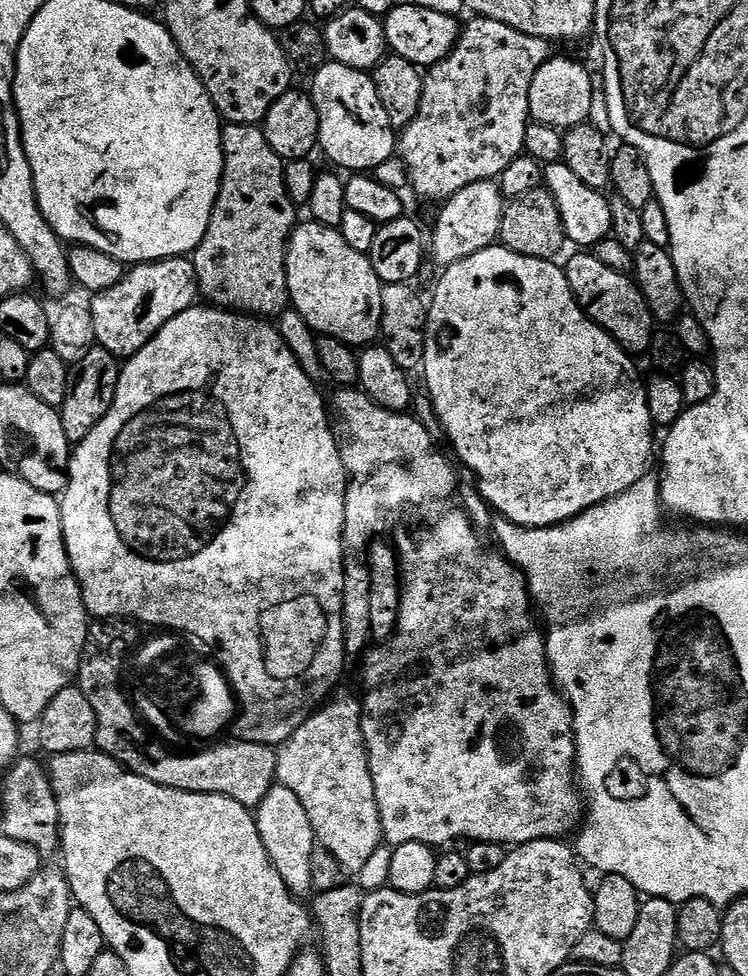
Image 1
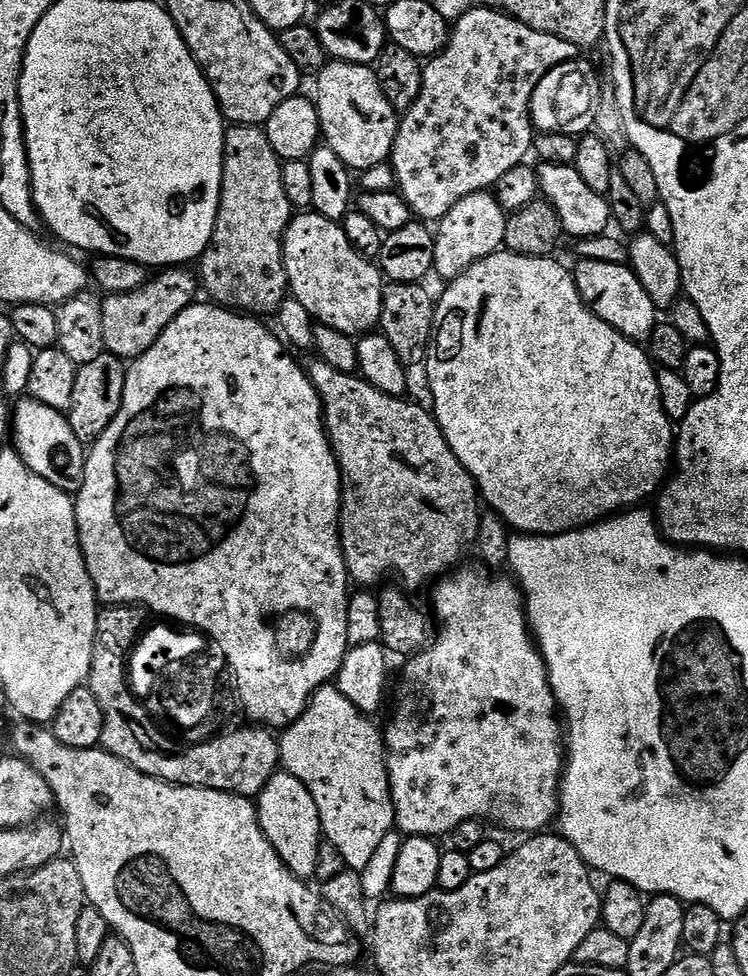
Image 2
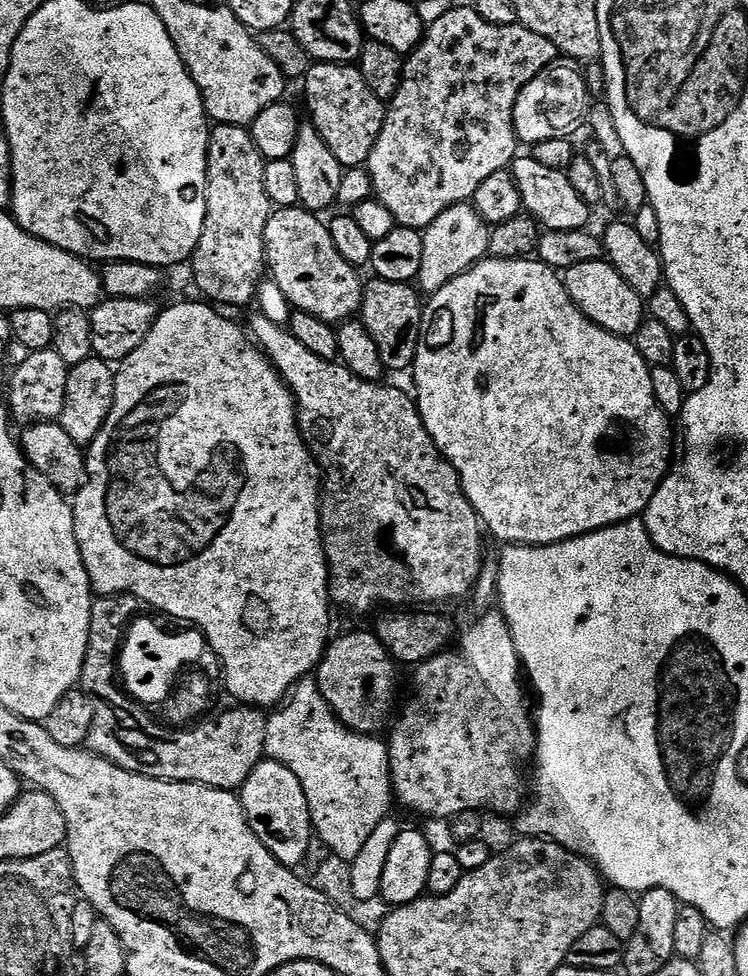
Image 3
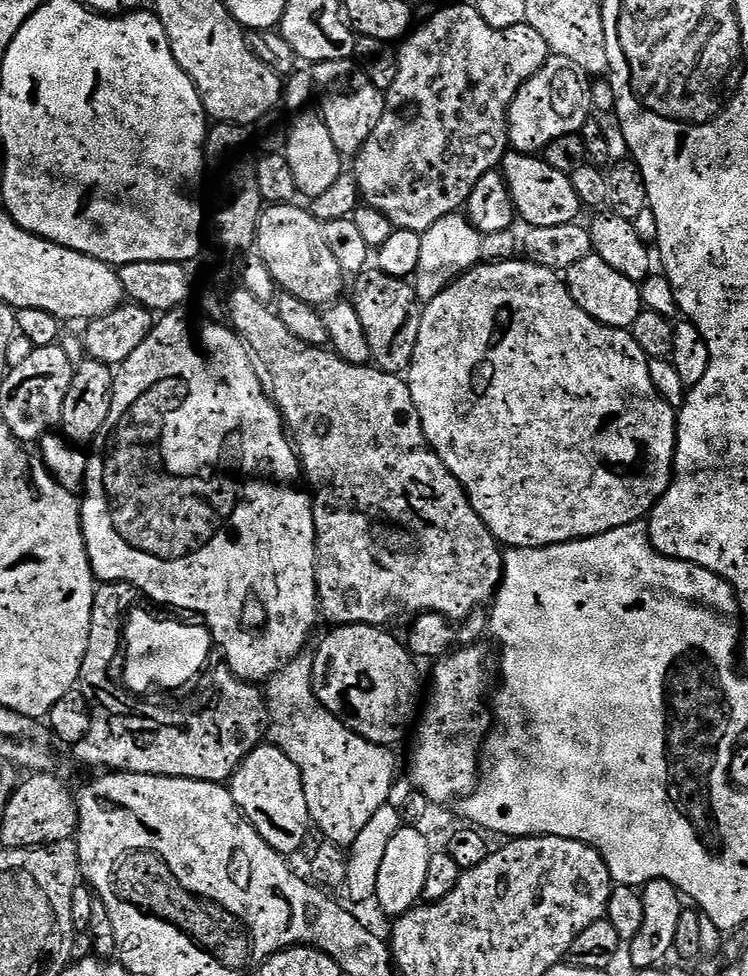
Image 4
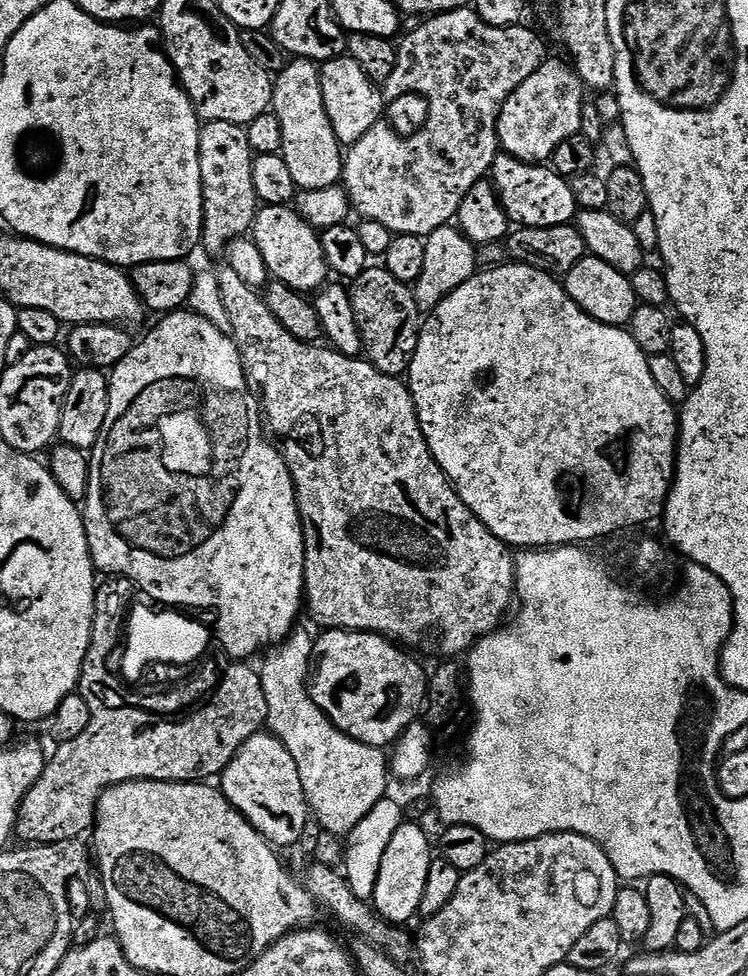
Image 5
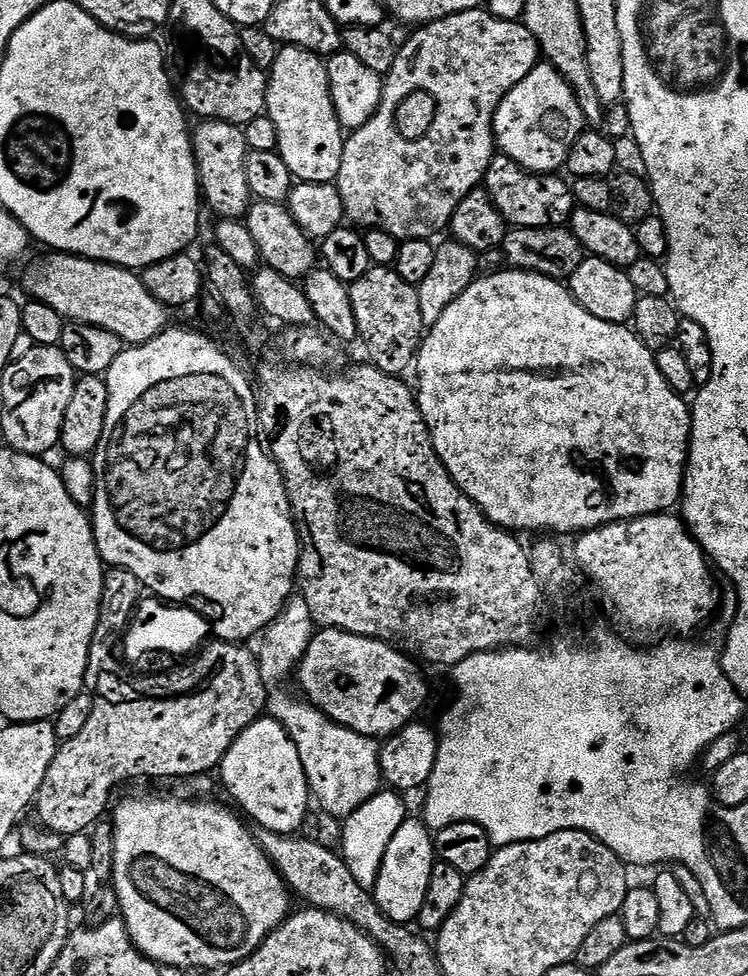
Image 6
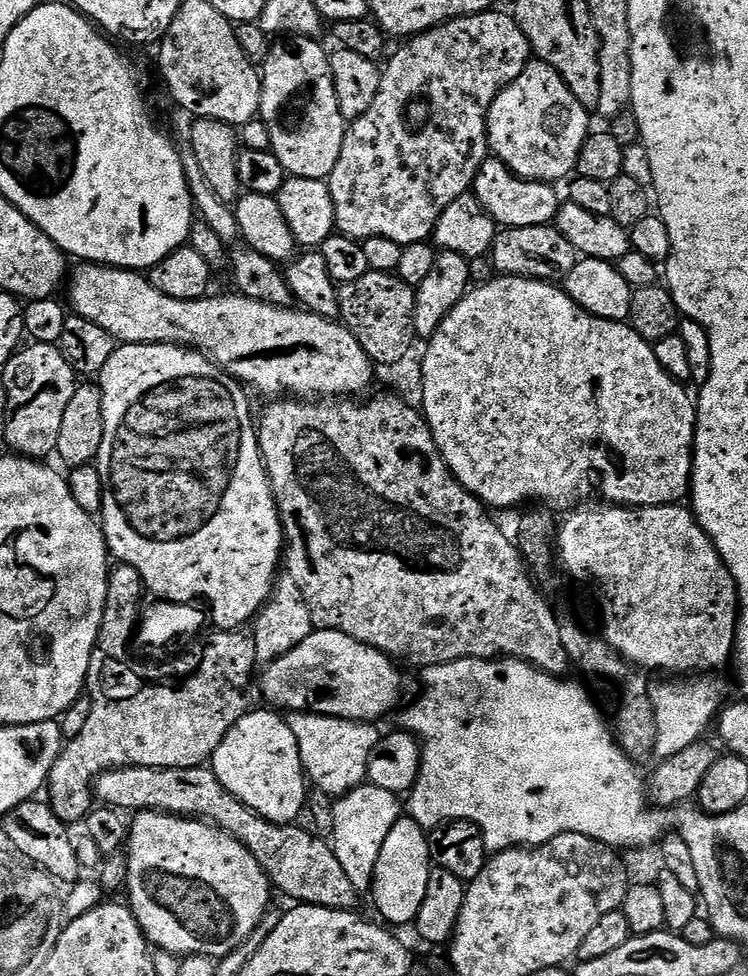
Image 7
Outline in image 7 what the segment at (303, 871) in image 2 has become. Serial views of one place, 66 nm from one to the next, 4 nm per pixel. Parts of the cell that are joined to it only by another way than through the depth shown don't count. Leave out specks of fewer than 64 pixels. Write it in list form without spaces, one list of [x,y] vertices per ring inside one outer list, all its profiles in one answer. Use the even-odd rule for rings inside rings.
[[[253,710],[234,722],[230,734],[222,738],[222,746],[214,750],[210,767],[218,782],[250,810],[275,824],[291,824],[299,821],[300,811],[306,808],[304,767],[287,719],[279,711],[267,711]]]

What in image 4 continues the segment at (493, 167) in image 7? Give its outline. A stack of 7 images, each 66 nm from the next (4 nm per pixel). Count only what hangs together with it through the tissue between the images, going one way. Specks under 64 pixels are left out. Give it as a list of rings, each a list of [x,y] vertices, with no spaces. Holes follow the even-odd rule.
[[[509,151],[504,157],[502,173],[509,186],[517,217],[521,221],[524,219],[528,228],[566,226],[581,219],[582,205],[572,185],[571,175],[554,170],[554,166],[547,164],[539,155]]]

